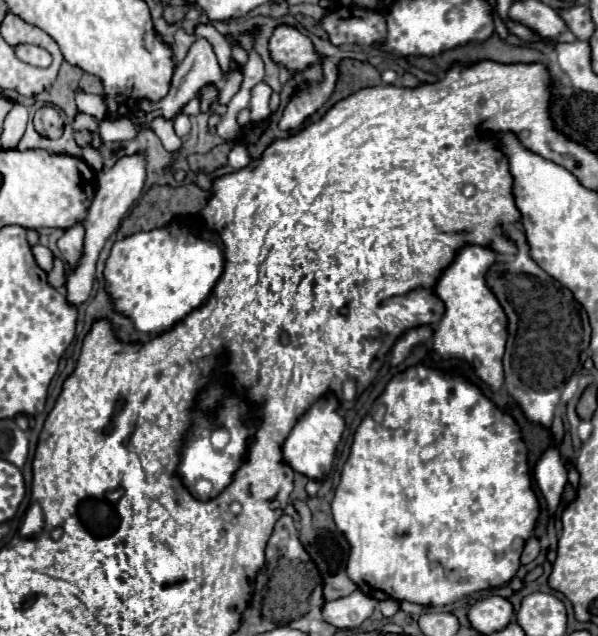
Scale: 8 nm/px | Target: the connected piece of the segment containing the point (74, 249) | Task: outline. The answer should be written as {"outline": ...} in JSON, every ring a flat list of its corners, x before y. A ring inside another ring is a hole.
{"outline":[[76,224,72,228,68,228,64,232,64,236,58,240,58,248,60,248,60,254,62,258,68,262,68,266,74,270,76,264,80,262,82,258,82,252,84,252,84,235,85,228,82,224]]}

